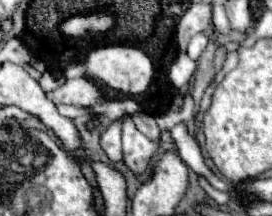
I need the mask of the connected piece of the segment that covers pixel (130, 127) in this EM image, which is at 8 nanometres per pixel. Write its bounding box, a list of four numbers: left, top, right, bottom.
[121,114,159,174]

